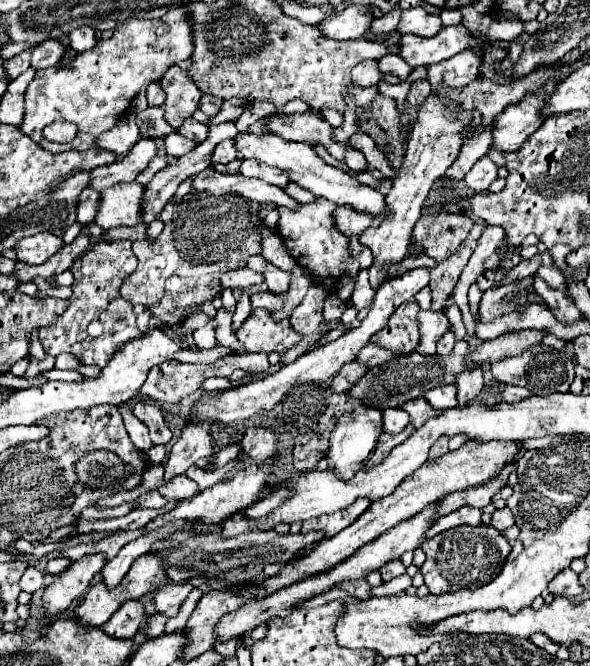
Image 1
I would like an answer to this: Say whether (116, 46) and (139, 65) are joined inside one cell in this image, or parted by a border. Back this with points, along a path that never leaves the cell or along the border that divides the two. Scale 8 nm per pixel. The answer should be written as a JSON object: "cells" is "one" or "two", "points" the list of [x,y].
{"cells":"one","points":[[128,54]]}

